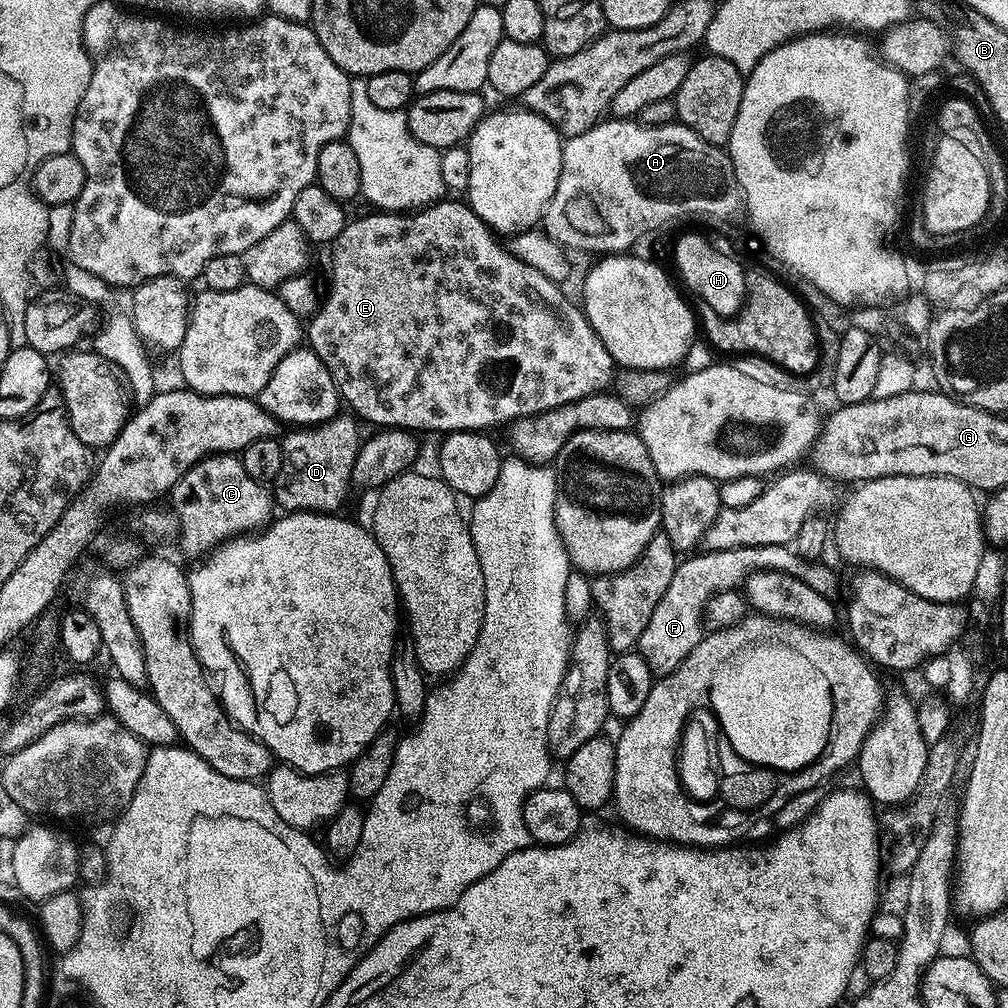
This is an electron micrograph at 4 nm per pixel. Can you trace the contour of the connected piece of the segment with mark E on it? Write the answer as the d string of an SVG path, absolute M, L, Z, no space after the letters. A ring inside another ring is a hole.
M448 198L452 200L441 199L439 202L433 202L419 210L413 211L411 214L401 214L399 212L390 212L387 210L373 211L373 216L360 216L357 220L349 219L345 223L342 234L338 234L338 238L332 241L330 251L332 251L332 281L328 284L328 297L323 297L322 303L317 307L315 316L311 317L309 326L306 328L306 340L310 345L316 357L328 367L328 373L334 378L336 390L340 393L343 403L349 404L351 411L355 413L361 421L369 420L370 423L376 424L372 426L383 426L384 428L407 428L409 430L421 430L425 428L428 432L440 432L439 434L447 434L449 432L466 432L469 430L492 430L488 428L496 428L499 424L511 425L513 422L523 419L524 416L539 415L540 412L548 412L551 408L558 408L563 404L574 404L577 400L586 398L595 392L603 392L613 383L614 380L614 361L612 355L606 350L606 346L598 338L598 334L590 326L590 322L584 316L584 309L579 303L576 304L572 300L568 300L568 296L563 292L561 285L555 280L546 278L546 274L542 274L534 266L526 266L526 262L522 262L514 254L508 252L507 247L498 239L497 233L493 232L488 225L482 222L482 218L478 218L478 214L474 209L469 208L467 203L458 201L456 198Z

